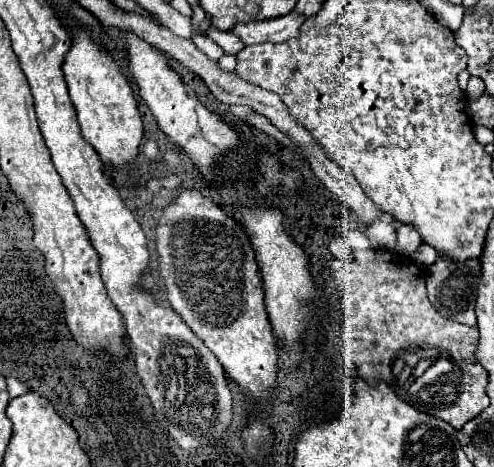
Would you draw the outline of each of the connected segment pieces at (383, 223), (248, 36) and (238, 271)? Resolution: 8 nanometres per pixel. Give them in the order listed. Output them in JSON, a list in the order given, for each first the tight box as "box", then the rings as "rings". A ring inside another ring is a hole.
[{"box":[367,213,397,251],"rings":[[[383,213],[377,221],[373,221],[367,227],[367,237],[369,237],[371,247],[395,251],[397,249],[397,237],[394,218]]]},{"box":[233,11,305,45],"rings":[[[291,11],[289,15],[267,19],[267,21],[251,21],[251,23],[239,23],[235,25],[233,33],[245,43],[245,45],[257,45],[257,43],[283,43],[287,39],[299,37],[299,29],[303,25],[305,17],[297,11]]]},{"box":[157,189,275,397],"rings":[[[183,189],[177,201],[165,209],[157,227],[157,251],[161,257],[161,273],[167,281],[167,297],[173,309],[189,325],[189,329],[201,337],[201,341],[215,353],[227,375],[251,397],[269,397],[275,387],[275,339],[263,301],[261,275],[257,271],[255,251],[243,231],[243,227],[219,209],[209,197],[197,189]]]}]

